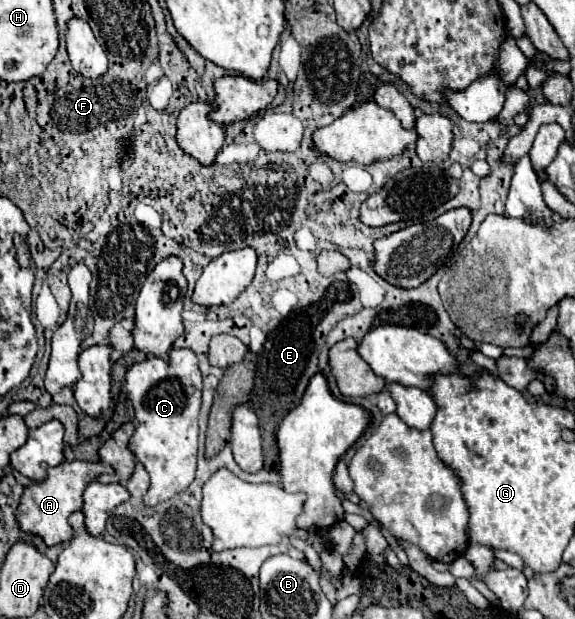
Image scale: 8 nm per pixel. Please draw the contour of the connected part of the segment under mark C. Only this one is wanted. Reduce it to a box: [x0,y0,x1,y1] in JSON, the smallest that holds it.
[124,349,202,507]

